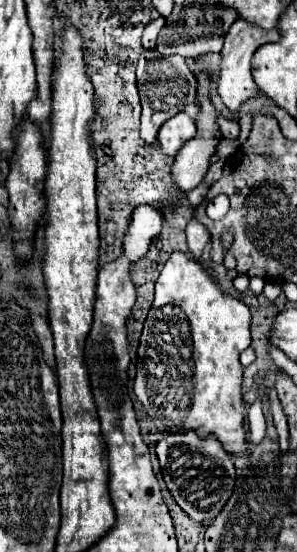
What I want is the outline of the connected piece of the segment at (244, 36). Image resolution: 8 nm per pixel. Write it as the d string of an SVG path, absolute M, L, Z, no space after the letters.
M239 17L231 31L227 33L225 37L225 45L221 49L221 79L219 79L219 95L223 99L223 103L235 113L239 109L239 105L243 101L247 101L249 97L255 95L257 91L257 85L251 77L251 57L255 53L257 47L261 47L263 43L269 43L269 41L279 41L281 39L281 33L279 29L263 29L263 27L253 27L253 23L245 21L243 17Z

